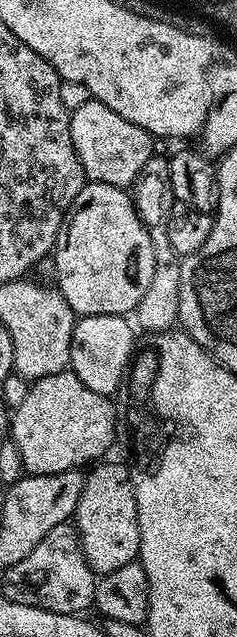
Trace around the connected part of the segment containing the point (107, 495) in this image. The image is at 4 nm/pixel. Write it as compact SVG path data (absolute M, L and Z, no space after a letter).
M98 461L85 474L83 492L79 496L75 515L83 556L93 573L98 576L115 572L115 568L123 568L123 564L134 561L141 552L137 501L135 488L131 484L129 467L124 461L109 461Z

